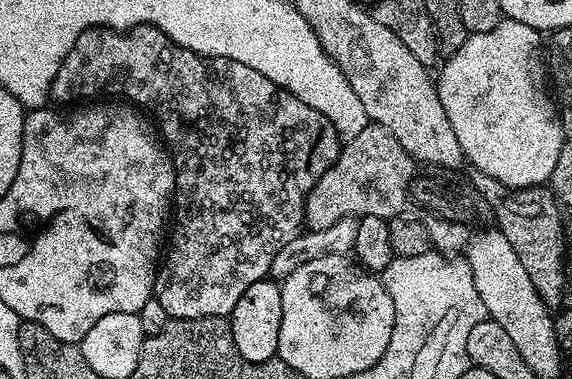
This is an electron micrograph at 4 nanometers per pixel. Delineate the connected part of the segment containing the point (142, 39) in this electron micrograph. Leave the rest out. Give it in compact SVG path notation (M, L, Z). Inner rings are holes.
M143 24L128 30L114 30L108 26L94 26L85 29L63 58L53 79L51 96L54 101L69 100L72 96L97 96L101 89L111 84L118 84L121 87L121 92L125 95L122 97L128 98L134 105L144 109L146 113L153 112L152 119L159 129L159 135L171 149L173 187L175 189L172 202L175 219L171 224L173 245L170 248L168 245L167 255L164 257L163 267L157 278L156 300L163 302L163 310L167 310L167 314L173 320L194 320L208 316L228 317L235 310L235 302L239 302L239 298L243 296L243 290L247 290L247 286L251 286L251 282L257 282L269 276L269 267L271 262L275 262L275 254L279 254L279 250L283 250L283 246L287 246L287 242L291 242L295 237L301 235L303 225L306 223L305 200L324 172L339 158L343 147L341 137L338 136L333 123L323 114L319 114L319 110L307 106L307 102L303 102L285 88L280 88L275 82L271 82L271 78L259 74L259 70L251 70L251 66L243 66L243 62L235 62L231 58L203 56L199 52L192 52L190 48L177 44L161 28L155 28L152 24Z

